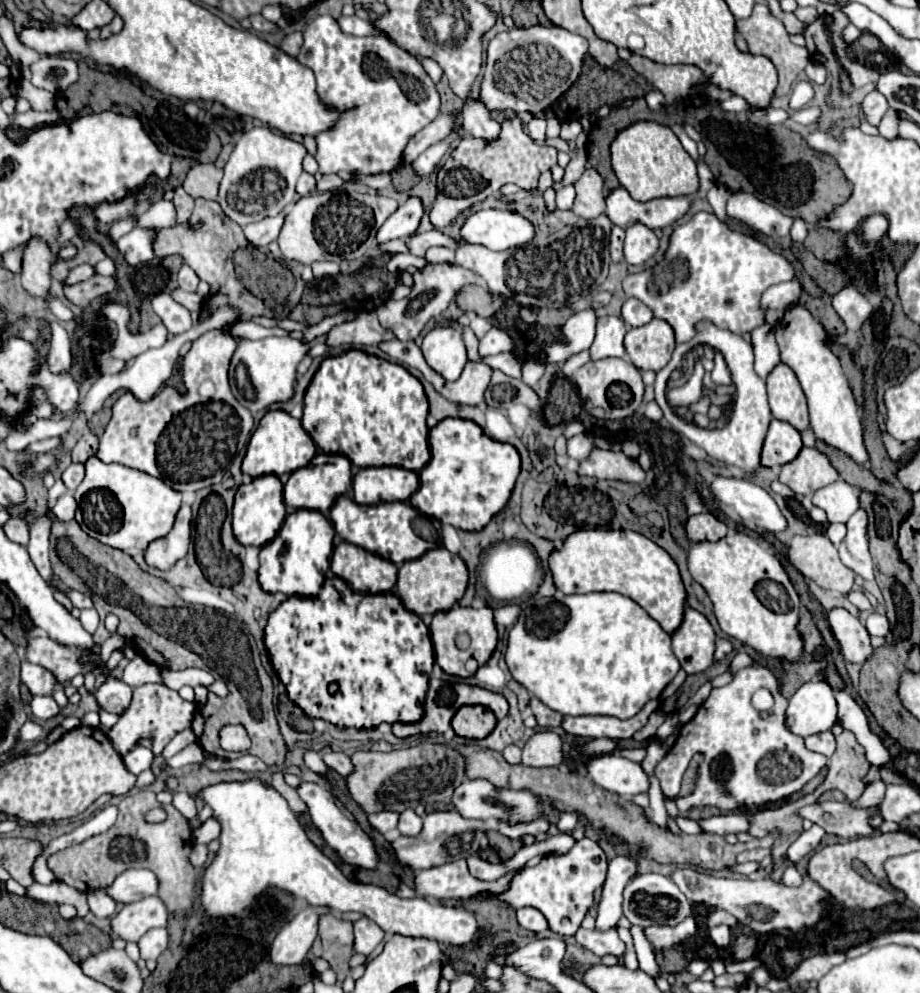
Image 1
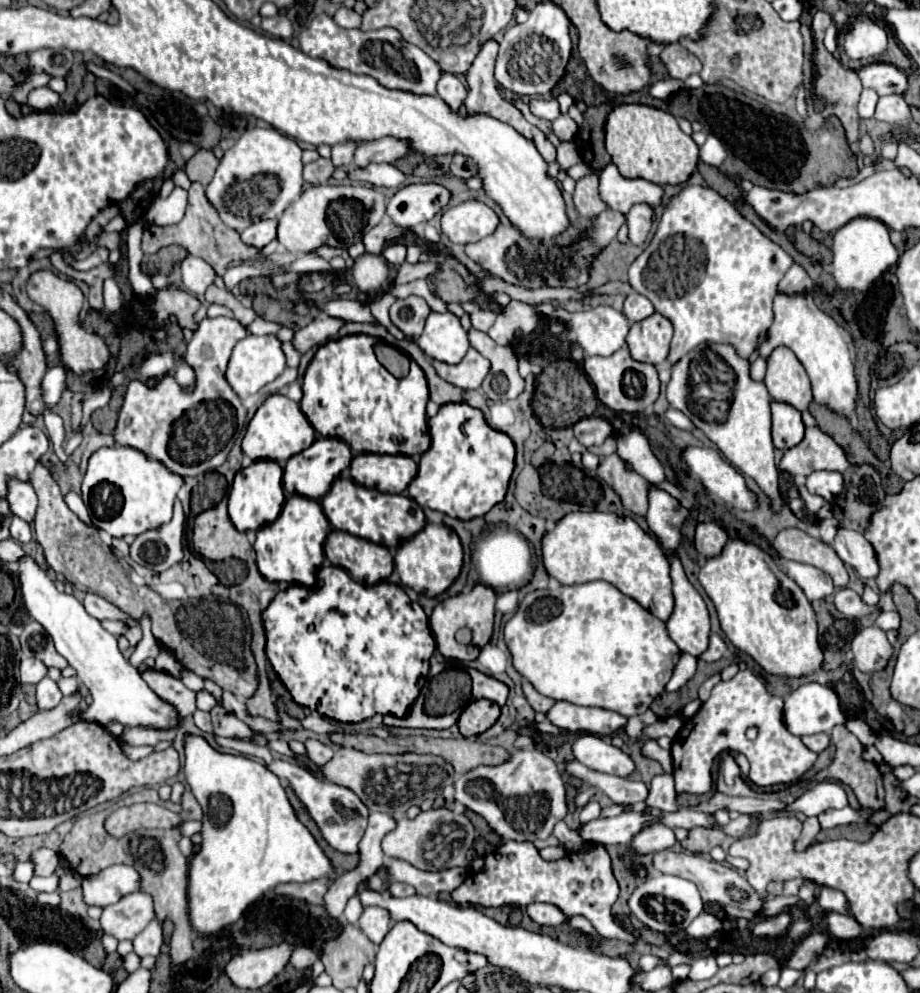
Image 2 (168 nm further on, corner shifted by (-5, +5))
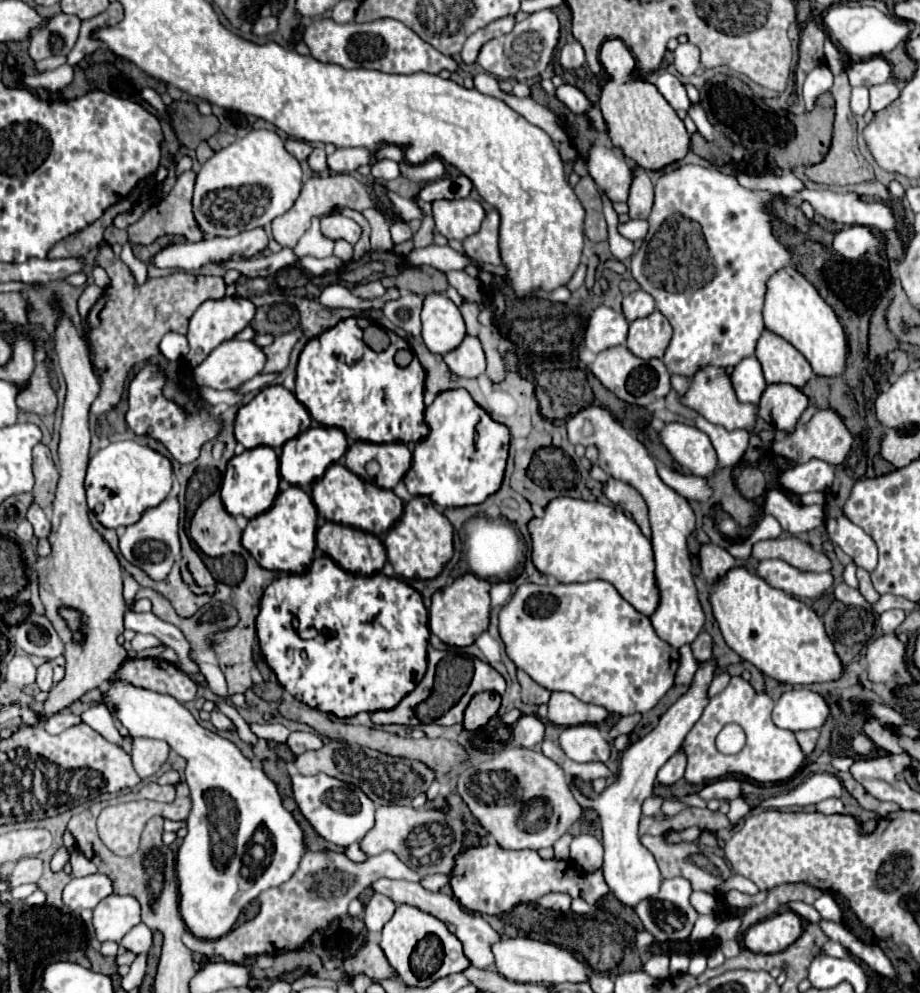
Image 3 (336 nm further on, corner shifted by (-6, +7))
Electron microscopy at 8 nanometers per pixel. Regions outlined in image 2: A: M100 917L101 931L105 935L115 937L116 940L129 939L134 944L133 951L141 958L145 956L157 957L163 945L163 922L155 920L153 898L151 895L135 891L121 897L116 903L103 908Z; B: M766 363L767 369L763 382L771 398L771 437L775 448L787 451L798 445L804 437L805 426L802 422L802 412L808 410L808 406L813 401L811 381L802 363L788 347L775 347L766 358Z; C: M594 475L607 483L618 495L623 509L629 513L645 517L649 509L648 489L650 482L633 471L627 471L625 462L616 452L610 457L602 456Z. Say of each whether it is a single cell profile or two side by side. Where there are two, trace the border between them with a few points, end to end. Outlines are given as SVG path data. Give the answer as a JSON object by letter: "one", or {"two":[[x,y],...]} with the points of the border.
{"A":{"two":[[154,920],[142,929],[131,940]]},"B":{"two":[[771,400],[788,402],[801,412]]},"C":"one"}

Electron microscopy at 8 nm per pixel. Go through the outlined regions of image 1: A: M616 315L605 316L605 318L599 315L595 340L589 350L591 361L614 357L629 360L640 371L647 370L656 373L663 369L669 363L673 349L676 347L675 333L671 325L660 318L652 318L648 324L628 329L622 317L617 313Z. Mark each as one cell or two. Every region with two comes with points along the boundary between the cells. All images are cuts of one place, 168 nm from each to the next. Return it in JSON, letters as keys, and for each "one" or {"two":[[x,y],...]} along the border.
{"A":{"two":[[628,329],[623,338],[623,345],[629,359]]}}

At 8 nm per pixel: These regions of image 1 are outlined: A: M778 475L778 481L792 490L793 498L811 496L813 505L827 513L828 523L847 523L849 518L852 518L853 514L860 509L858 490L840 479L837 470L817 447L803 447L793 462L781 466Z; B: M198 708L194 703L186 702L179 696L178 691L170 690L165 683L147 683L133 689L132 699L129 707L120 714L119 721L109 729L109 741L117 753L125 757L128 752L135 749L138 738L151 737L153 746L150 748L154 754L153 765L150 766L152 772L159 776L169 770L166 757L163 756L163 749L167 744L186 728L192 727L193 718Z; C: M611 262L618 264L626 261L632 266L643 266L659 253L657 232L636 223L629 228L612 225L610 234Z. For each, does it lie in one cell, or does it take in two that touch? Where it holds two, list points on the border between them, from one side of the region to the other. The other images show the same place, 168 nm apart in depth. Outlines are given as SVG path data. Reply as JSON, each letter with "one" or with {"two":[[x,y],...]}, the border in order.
{"A":{"two":[[839,479],[817,489],[810,495]]},"B":"one","C":{"two":[[626,229],[622,243],[624,260]]}}

